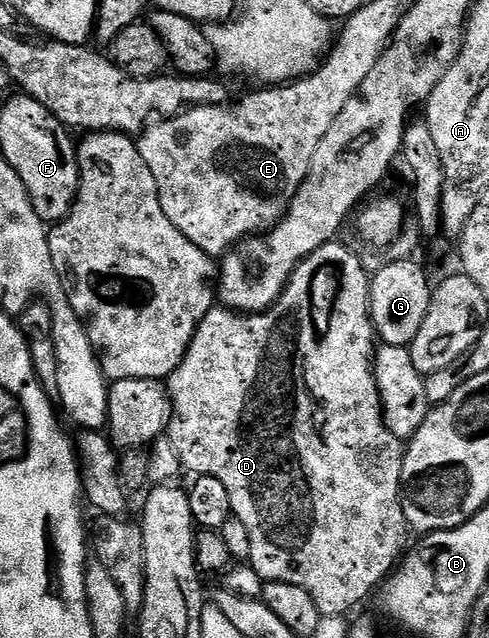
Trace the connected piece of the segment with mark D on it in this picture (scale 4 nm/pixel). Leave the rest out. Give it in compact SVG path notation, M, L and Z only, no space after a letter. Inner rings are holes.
M338 240L325 242L316 248L316 252L309 254L292 272L278 301L273 302L267 310L244 314L237 310L227 310L221 304L211 306L204 320L200 320L184 360L164 382L166 392L170 395L168 436L172 440L172 448L176 448L176 456L180 456L183 471L190 473L191 470L194 476L216 476L216 480L228 488L233 517L239 518L247 526L248 536L252 536L248 565L259 574L263 583L283 582L304 588L308 596L316 600L316 608L324 616L346 614L353 606L360 605L373 590L375 593L408 546L408 527L400 501L404 442L389 430L382 418L378 385L374 379L376 335L370 319L371 275L368 270L366 274L361 260L340 243Z

